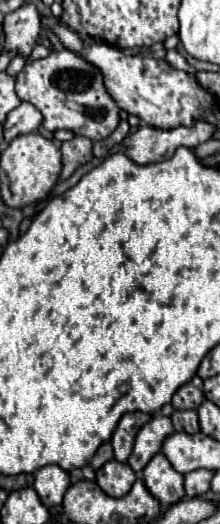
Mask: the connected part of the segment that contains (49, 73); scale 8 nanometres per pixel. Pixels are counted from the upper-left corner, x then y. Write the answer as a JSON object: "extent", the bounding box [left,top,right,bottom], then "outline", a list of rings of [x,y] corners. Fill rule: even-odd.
{"extent":[16,50,120,140],"outline":[[[52,50],[46,58],[28,62],[16,76],[16,94],[42,112],[42,126],[50,132],[62,128],[90,140],[102,140],[110,136],[120,122],[120,108],[106,92],[98,68],[86,64],[86,60],[74,56],[70,50]]]}

